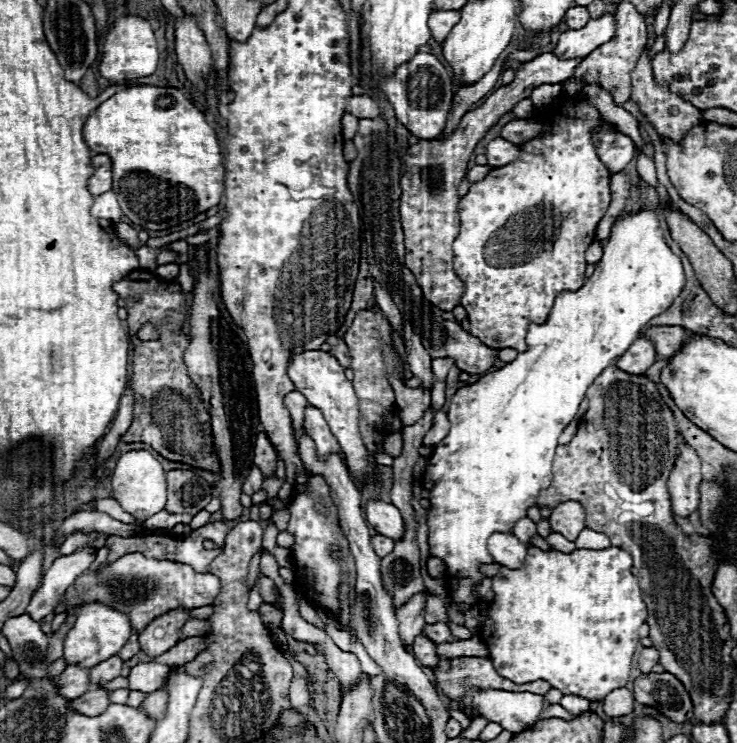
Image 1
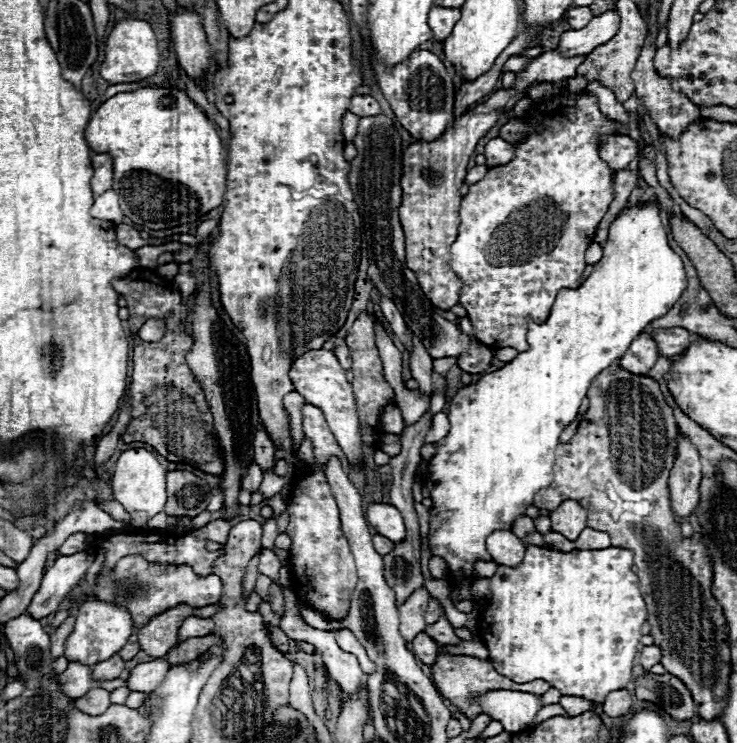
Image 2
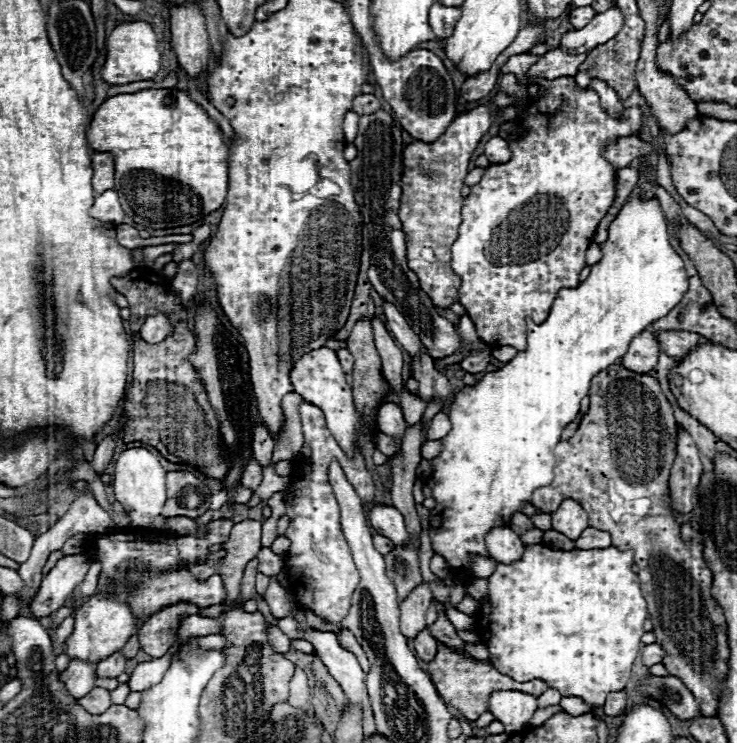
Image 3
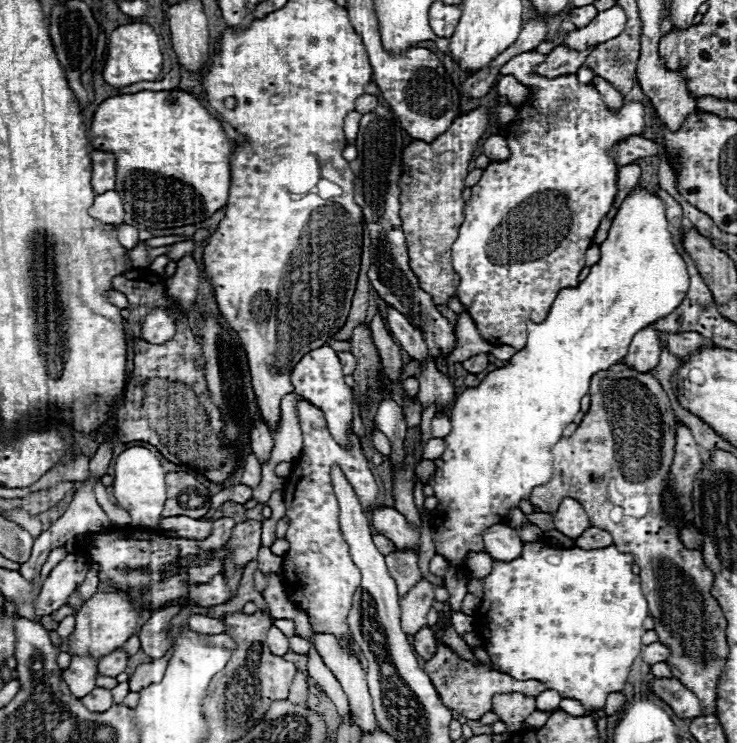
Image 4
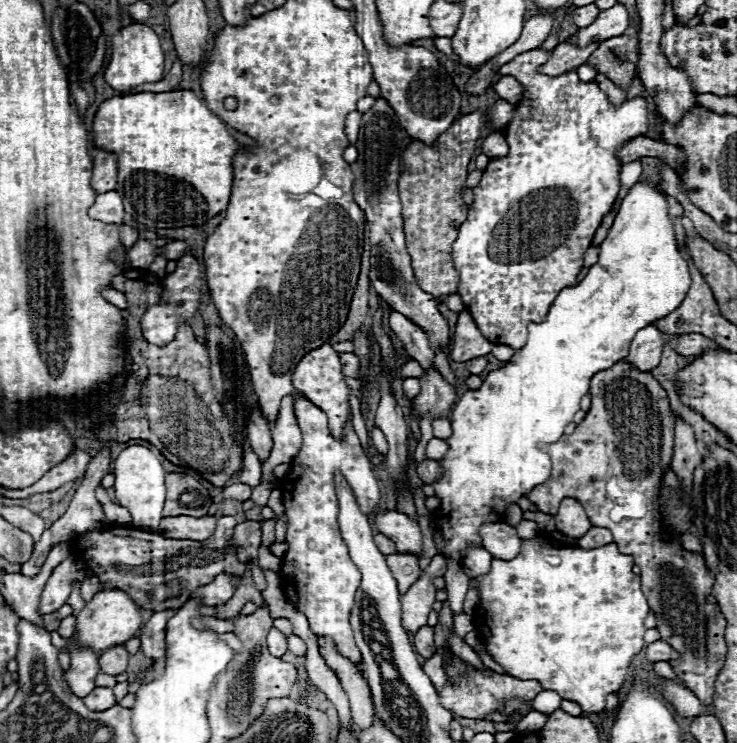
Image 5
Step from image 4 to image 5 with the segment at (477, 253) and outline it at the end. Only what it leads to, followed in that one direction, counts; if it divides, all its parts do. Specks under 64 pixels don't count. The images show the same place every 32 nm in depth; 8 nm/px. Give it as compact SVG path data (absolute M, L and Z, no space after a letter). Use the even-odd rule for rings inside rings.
M534 48L498 70L500 76L514 76L524 86L522 100L514 106L514 118L504 126L510 150L502 158L492 158L484 170L480 184L474 188L474 206L468 210L468 218L460 226L452 250L456 270L460 272L458 294L480 332L492 344L504 344L514 350L526 344L526 326L546 318L560 290L576 286L584 252L592 246L602 218L610 212L618 196L622 168L618 152L628 140L644 136L650 128L646 98L624 100L616 106L596 82L582 82L576 70L558 76L542 74L540 66L550 56L552 50Z

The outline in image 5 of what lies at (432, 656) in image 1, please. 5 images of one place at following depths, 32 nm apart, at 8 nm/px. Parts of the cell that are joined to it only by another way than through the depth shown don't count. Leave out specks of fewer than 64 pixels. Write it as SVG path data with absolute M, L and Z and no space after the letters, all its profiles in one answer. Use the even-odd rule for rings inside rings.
M422 626L416 634L414 634L414 648L418 650L418 654L420 656L424 656L424 658L430 658L434 652L436 652L436 648L434 648L434 640L432 640L432 628L430 626Z

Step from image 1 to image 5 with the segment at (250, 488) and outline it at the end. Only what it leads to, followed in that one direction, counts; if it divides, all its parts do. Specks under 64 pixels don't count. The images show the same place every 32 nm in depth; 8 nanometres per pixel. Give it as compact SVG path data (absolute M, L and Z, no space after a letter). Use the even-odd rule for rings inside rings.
M246 450L244 452L244 468L240 472L240 482L248 484L248 486L258 486L260 478L262 478L262 470L260 470L260 458L256 456L254 450Z

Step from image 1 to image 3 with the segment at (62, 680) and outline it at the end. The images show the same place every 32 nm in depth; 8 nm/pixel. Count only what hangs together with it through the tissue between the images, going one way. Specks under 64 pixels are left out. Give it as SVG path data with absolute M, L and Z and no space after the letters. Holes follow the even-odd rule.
M74 658L74 660L70 660L70 666L60 674L60 678L74 698L82 698L94 688L96 662L86 662L86 660Z

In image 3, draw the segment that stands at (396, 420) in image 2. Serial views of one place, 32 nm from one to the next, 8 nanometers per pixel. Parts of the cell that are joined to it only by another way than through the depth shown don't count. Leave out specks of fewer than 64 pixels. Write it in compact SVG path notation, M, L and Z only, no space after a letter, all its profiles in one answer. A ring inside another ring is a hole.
M386 400L386 402L378 408L376 426L378 426L380 432L392 436L396 446L402 444L402 436L404 436L404 432L406 432L406 422L404 422L404 416L402 416L402 408L400 408L398 404Z

